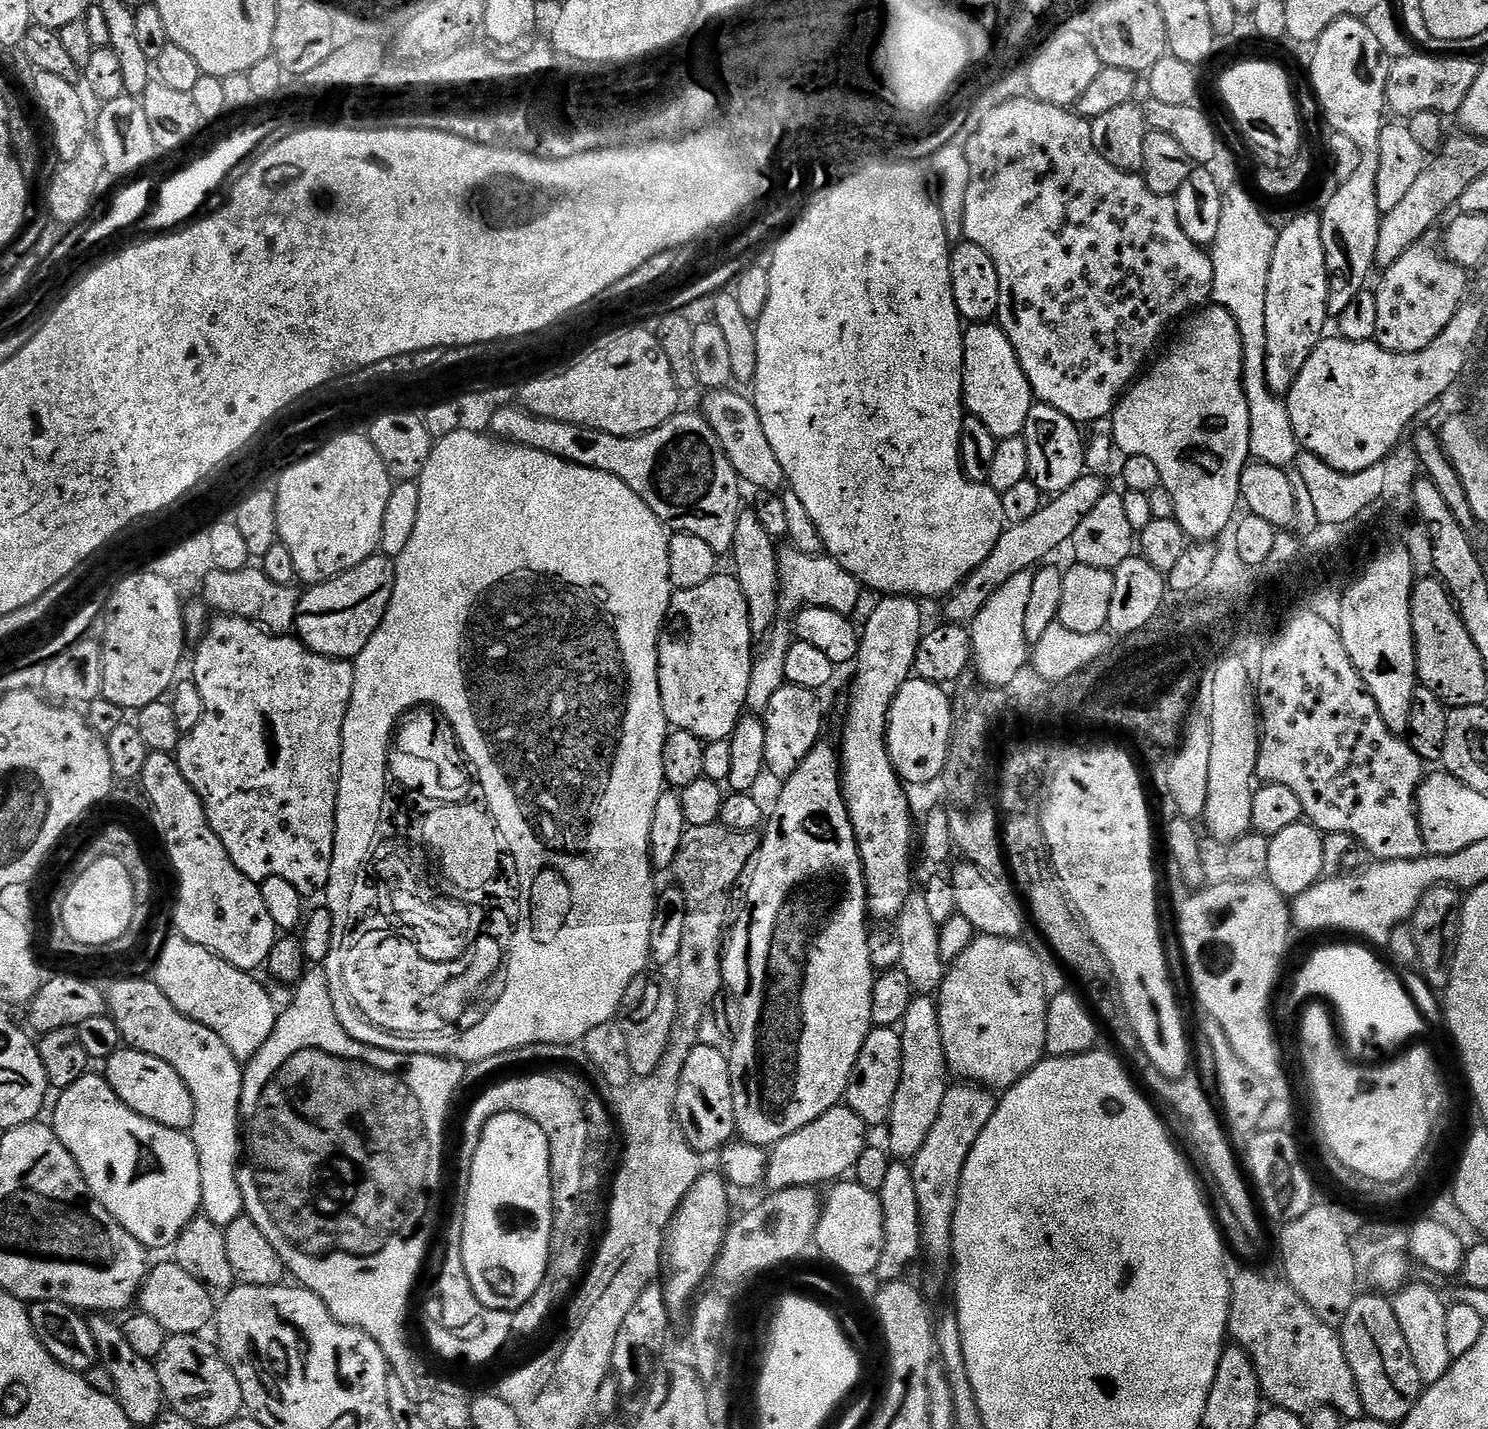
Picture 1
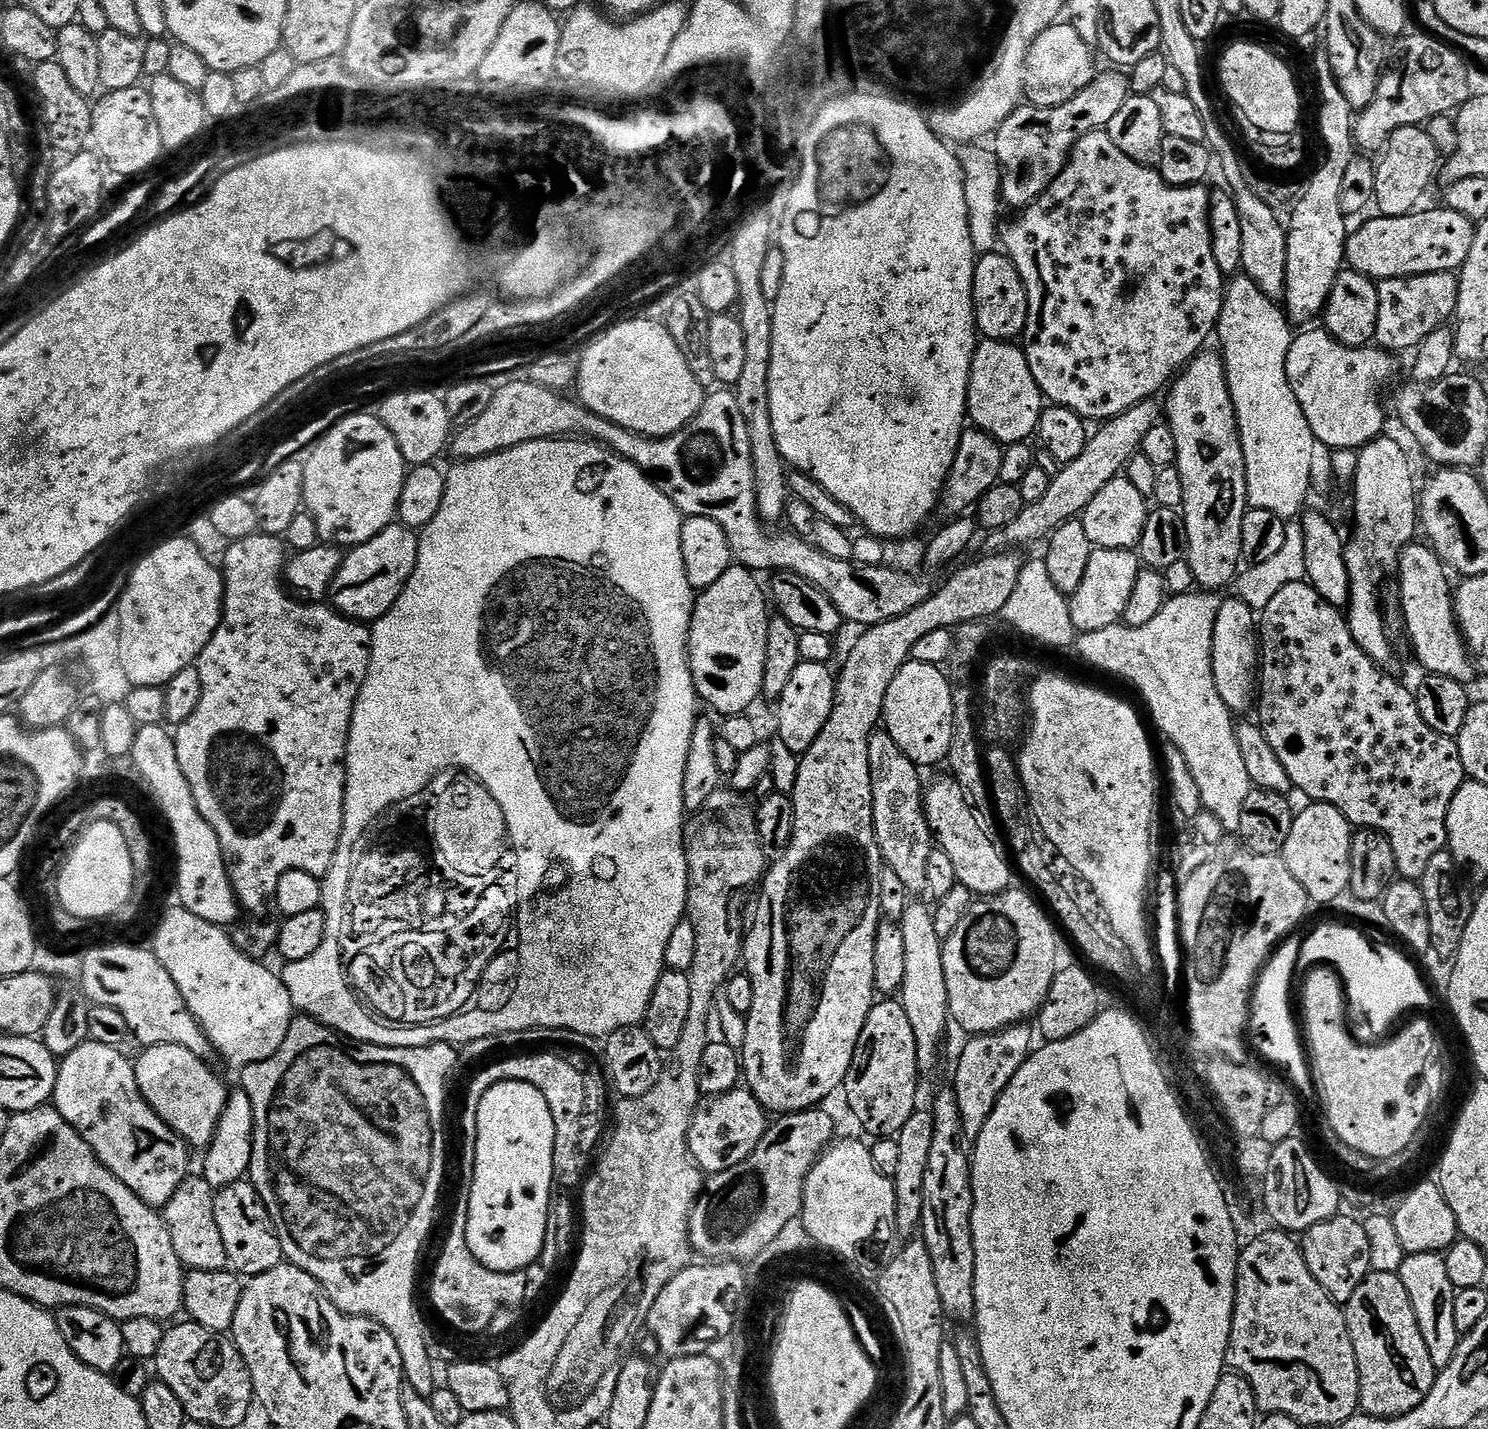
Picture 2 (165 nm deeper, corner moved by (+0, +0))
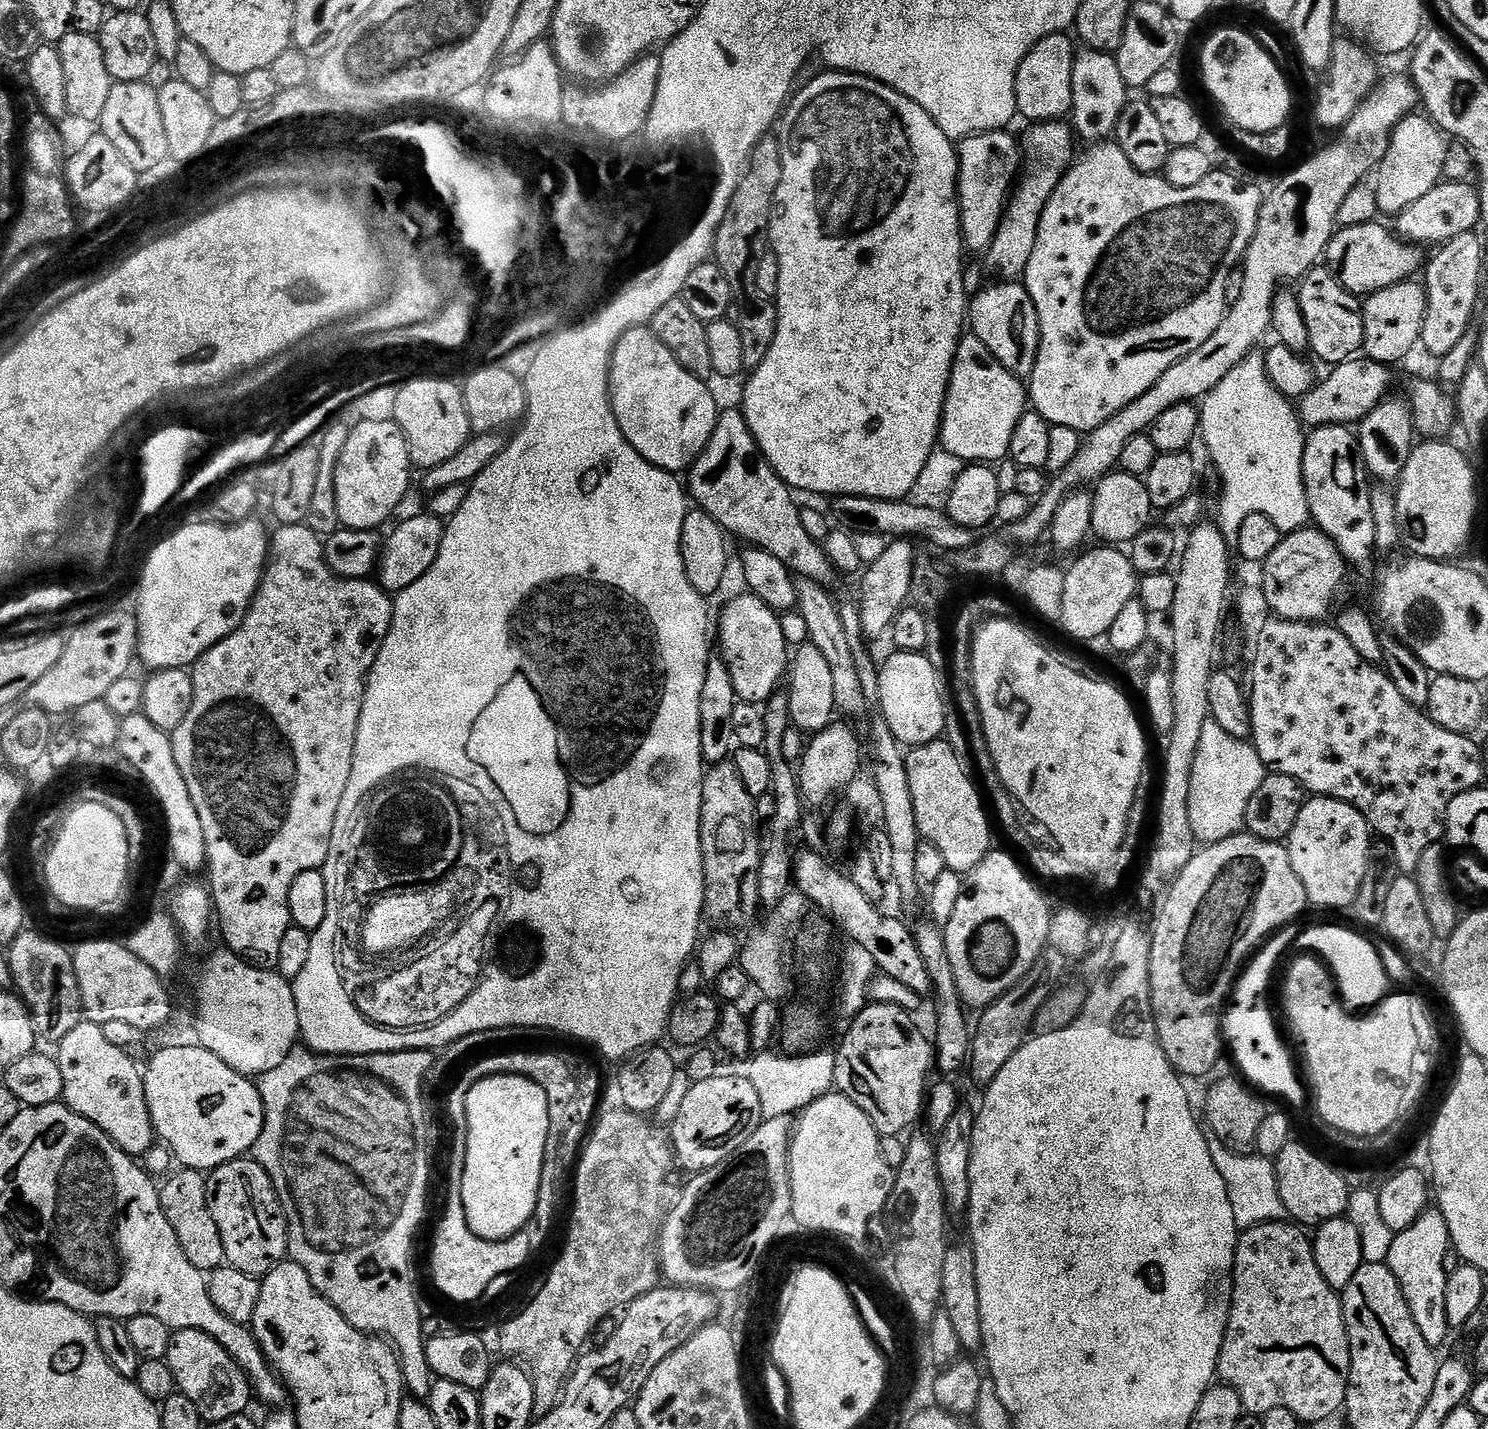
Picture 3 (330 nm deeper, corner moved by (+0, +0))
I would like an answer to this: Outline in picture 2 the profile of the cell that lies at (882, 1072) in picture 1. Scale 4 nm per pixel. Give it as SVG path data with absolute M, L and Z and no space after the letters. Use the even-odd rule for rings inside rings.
M881 999L873 1004L866 1026L858 1034L858 1046L854 1046L854 1058L842 1085L848 1108L872 1138L895 1137L918 1110L916 1087L920 1079L918 1047L906 1010L899 999Z

